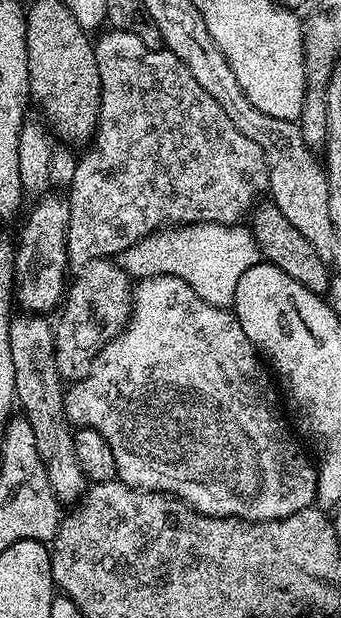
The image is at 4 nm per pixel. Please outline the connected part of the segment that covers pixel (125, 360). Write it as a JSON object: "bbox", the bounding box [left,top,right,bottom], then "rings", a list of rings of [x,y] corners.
{"bbox":[69,275,317,523],"rings":[[[149,275],[146,279],[138,280],[134,284],[131,318],[127,320],[126,327],[99,350],[99,354],[94,360],[96,371],[92,375],[85,376],[72,391],[70,388],[69,415],[79,427],[93,427],[107,438],[113,449],[113,457],[117,461],[119,482],[127,483],[133,489],[161,491],[168,495],[174,495],[191,504],[195,510],[204,511],[206,515],[237,517],[238,519],[248,519],[254,523],[284,519],[316,502],[317,467],[312,456],[305,450],[304,444],[293,434],[293,427],[285,414],[285,407],[281,402],[280,392],[277,390],[276,380],[265,363],[265,368],[263,368],[262,362],[264,363],[264,360],[261,358],[260,352],[249,341],[249,337],[245,337],[245,329],[241,329],[239,318],[235,315],[234,310],[218,307],[197,297],[193,288],[181,277]]]}

